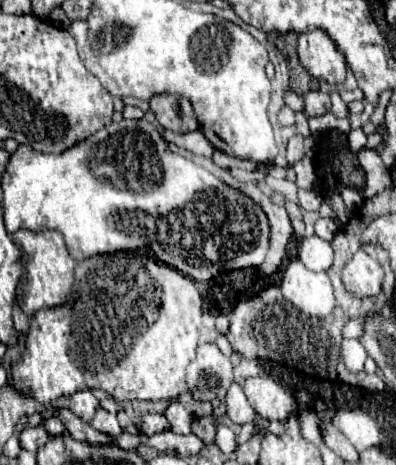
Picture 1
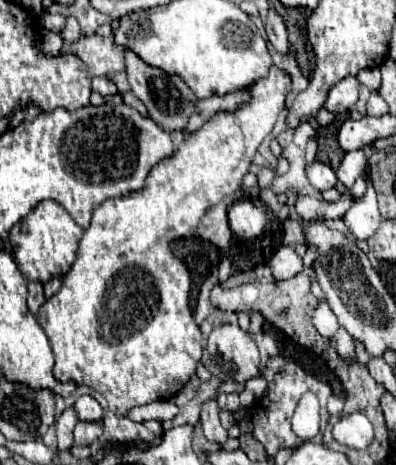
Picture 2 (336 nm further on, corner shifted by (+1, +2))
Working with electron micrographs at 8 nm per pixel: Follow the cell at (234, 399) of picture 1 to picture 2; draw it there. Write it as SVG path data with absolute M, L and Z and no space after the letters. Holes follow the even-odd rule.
M219 394L217 396L217 402L219 402L219 408L221 410L229 410L229 412L237 412L239 410L239 394Z

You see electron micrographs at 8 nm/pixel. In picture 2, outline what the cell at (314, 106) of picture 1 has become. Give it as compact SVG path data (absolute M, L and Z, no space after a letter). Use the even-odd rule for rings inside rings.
M347 76L331 88L325 108L335 114L347 112L357 102L357 98L359 98L359 80L355 76Z

